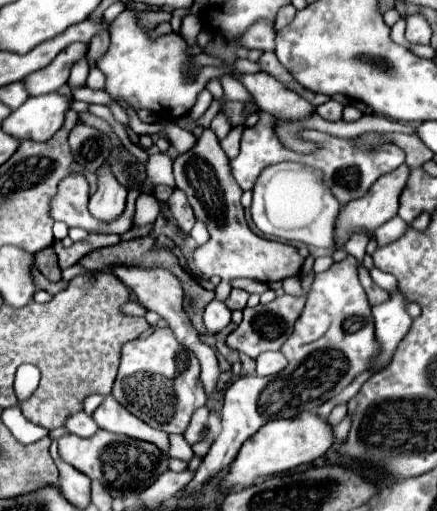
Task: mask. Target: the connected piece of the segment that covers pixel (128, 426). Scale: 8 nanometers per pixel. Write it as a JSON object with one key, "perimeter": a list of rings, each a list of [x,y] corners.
{"perimeter":[[[107,395],[91,417],[101,429],[107,429],[113,433],[123,433],[123,435],[129,435],[135,439],[145,439],[145,441],[161,447],[161,451],[169,449],[169,439],[163,431],[153,429],[147,423],[141,423],[141,419],[135,417],[133,413],[129,413],[117,399],[113,399],[113,395]]]}

